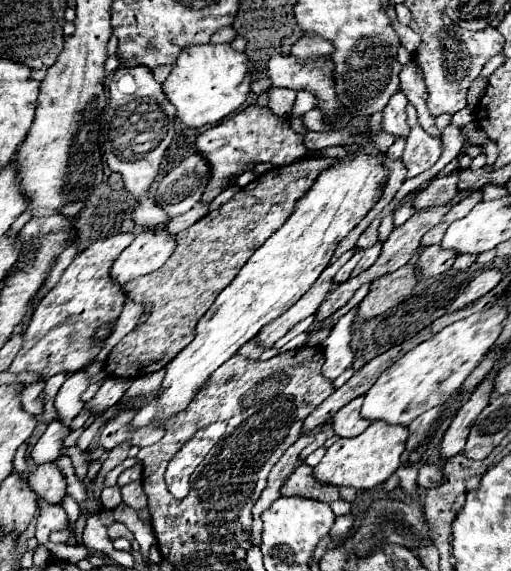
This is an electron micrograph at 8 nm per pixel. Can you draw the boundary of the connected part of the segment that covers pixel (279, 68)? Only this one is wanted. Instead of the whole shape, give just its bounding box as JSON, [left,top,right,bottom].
[269,54,341,118]

